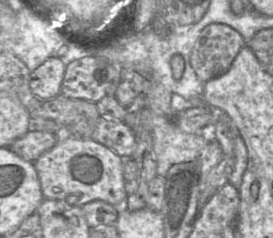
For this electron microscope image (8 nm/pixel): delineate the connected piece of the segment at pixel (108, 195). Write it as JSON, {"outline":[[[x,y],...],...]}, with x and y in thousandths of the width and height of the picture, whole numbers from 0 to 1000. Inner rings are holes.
{"outline":[[[234,567],[194,622],[125,676],[161,836],[220,840],[264,866],[374,840],[447,870],[465,815],[454,790],[447,660],[337,580]]]}

